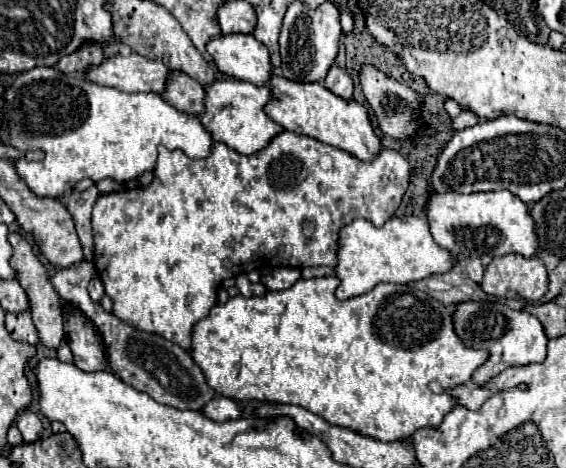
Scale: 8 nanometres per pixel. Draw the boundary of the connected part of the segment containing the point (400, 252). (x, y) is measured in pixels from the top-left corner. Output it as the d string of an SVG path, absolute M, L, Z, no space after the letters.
M393 216L383 228L375 228L367 220L353 220L349 226L345 226L345 230L341 230L339 264L335 268L335 274L341 280L337 298L347 300L353 296L363 296L379 282L407 284L431 274L443 274L455 264L455 256L435 244L429 232L429 220L425 216Z

